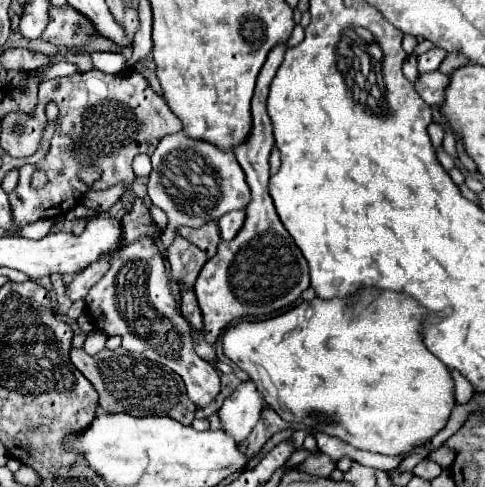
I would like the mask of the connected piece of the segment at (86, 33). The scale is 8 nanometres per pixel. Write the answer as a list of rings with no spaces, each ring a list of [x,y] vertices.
[[[71,5],[53,7],[49,11],[49,25],[45,27],[41,39],[65,49],[83,49],[91,39],[95,39],[95,27],[83,13],[75,13]]]

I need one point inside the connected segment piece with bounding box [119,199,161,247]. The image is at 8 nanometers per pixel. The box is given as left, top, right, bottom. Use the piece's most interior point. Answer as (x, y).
(137, 223)

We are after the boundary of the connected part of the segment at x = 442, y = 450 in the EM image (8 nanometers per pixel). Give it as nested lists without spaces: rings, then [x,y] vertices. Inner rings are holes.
[[[439,447],[437,451],[429,453],[429,459],[435,461],[435,463],[439,463],[443,469],[447,469],[453,463],[453,457],[455,457],[455,453],[451,449],[447,449],[447,447]]]

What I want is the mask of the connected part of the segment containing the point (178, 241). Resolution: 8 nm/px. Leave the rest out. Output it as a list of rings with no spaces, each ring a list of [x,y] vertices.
[[[175,237],[173,245],[167,251],[167,259],[171,263],[173,281],[179,285],[179,289],[187,291],[195,285],[195,279],[203,263],[207,261],[207,255],[199,247],[191,245],[187,239]]]

